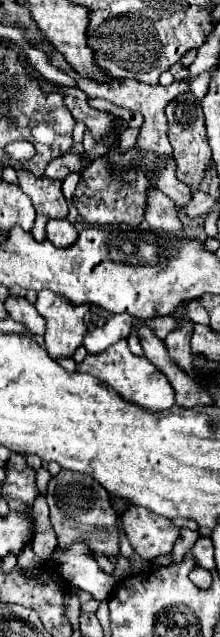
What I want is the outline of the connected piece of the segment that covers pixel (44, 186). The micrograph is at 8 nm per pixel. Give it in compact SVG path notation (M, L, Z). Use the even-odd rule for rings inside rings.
M19 170L17 174L19 174L19 188L31 198L37 210L37 220L31 234L37 240L45 240L45 224L51 218L67 218L69 212L67 200L61 192L61 182L45 176L37 178L29 170Z

